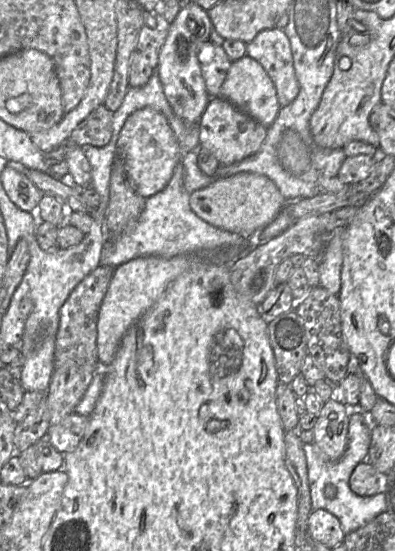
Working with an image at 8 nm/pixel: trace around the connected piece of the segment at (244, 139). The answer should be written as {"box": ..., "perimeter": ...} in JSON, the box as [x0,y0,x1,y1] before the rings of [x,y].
{"box":[199,97,267,166],"perimeter":[[[211,97],[199,121],[199,147],[213,154],[220,166],[229,166],[257,153],[266,139],[267,128],[223,97]]]}

